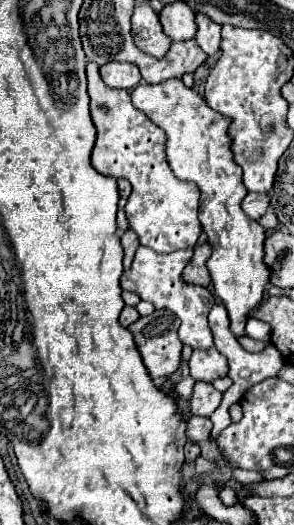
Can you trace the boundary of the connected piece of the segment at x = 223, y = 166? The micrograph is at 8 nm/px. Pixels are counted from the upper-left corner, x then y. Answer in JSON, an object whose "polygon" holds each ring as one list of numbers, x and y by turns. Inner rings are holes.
{"polygon":[[168,79,158,85,138,85,136,91,132,91,132,103,166,133,166,159,174,175,182,181,194,181,200,187,200,223,212,247,208,271,214,293,228,311,230,331,242,337,246,335,244,327,250,311,262,301,270,271,262,261,264,229,240,207,248,191,242,183,242,169,232,157,228,135,230,119,210,109,204,97,188,89,180,79]]}

